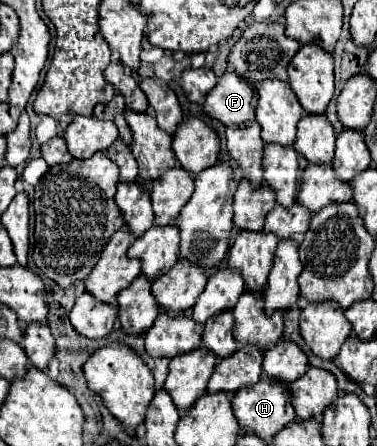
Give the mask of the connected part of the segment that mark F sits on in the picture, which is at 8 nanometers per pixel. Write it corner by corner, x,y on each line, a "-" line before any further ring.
227,71
215,89
209,91
203,109
225,127
243,125
255,119
255,91
241,77

